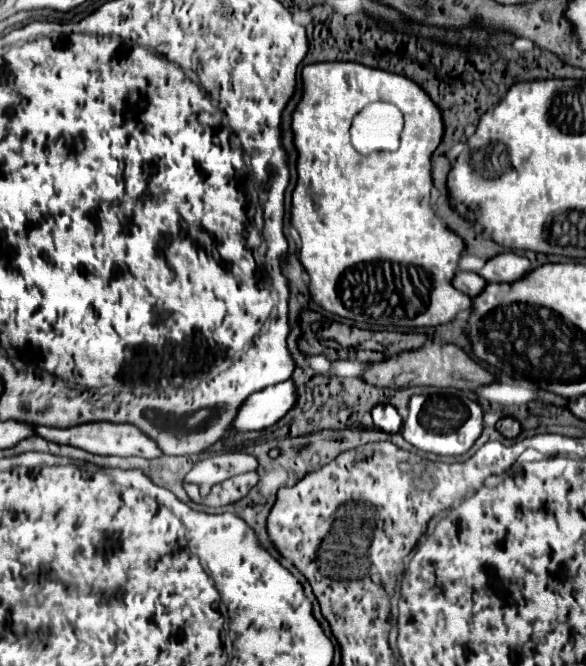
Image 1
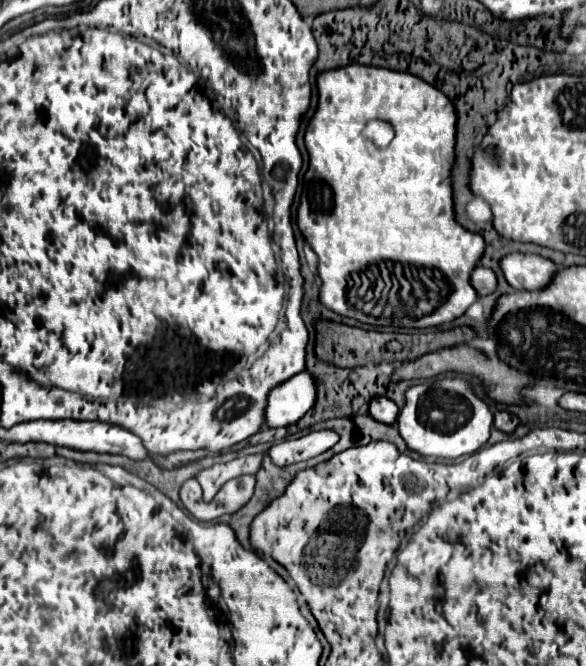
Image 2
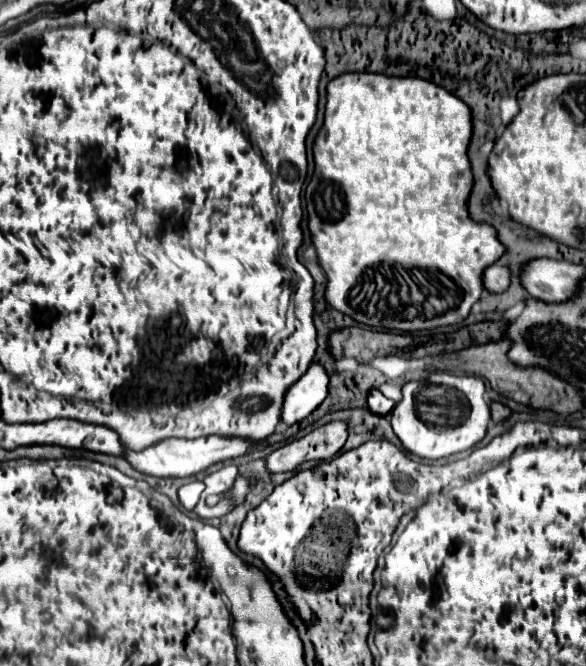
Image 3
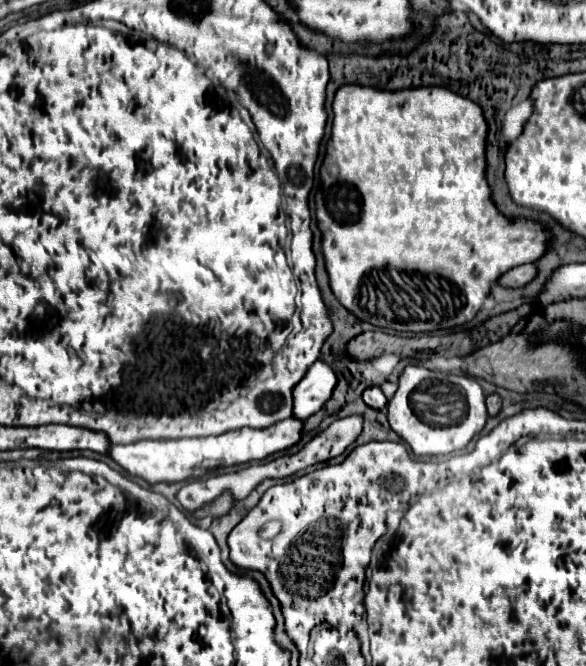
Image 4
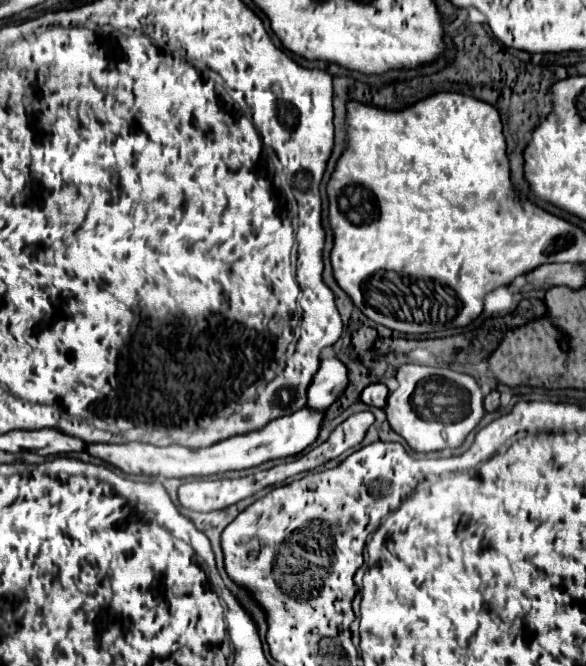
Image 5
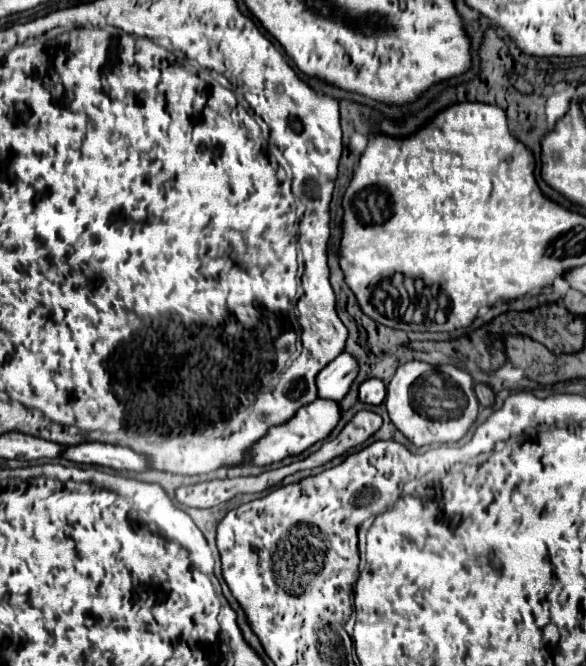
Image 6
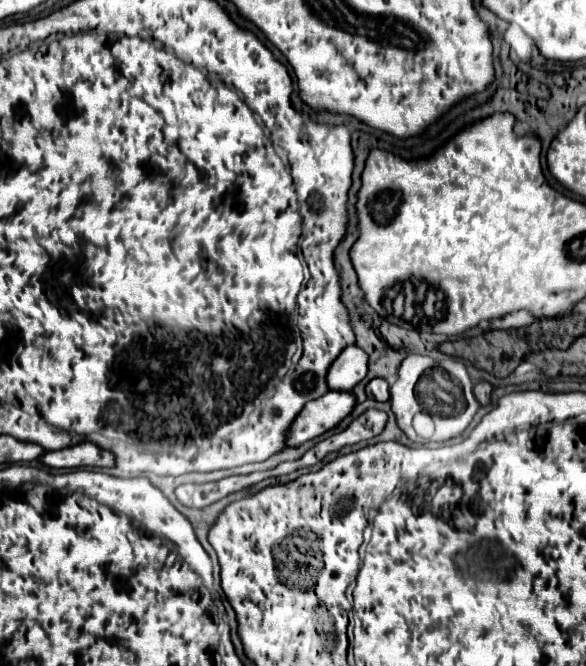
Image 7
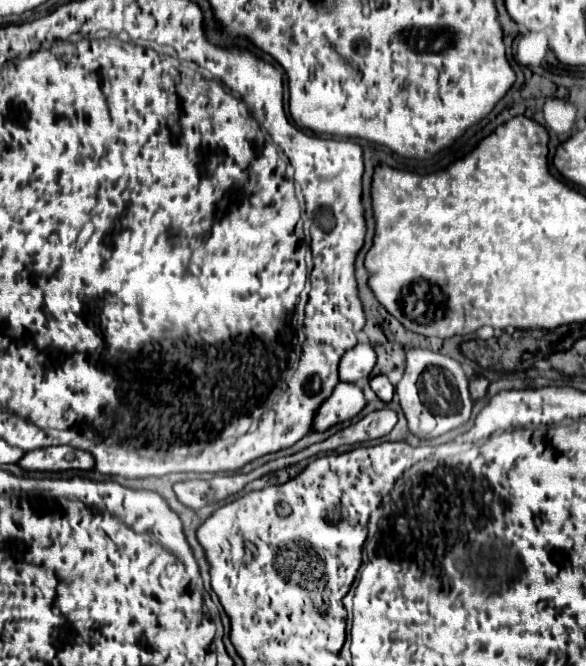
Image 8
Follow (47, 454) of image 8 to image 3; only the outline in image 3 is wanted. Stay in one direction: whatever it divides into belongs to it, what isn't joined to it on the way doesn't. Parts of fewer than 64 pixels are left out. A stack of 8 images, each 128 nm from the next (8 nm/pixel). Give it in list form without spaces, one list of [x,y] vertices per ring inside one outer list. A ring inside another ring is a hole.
[[[206,436],[196,440],[182,440],[182,438],[166,438],[158,444],[152,444],[152,448],[144,450],[124,450],[124,458],[130,462],[130,466],[146,476],[156,478],[188,478],[196,476],[210,466],[218,462],[226,462],[238,456],[244,456],[254,446],[254,440],[248,438],[228,438],[228,436]]]

